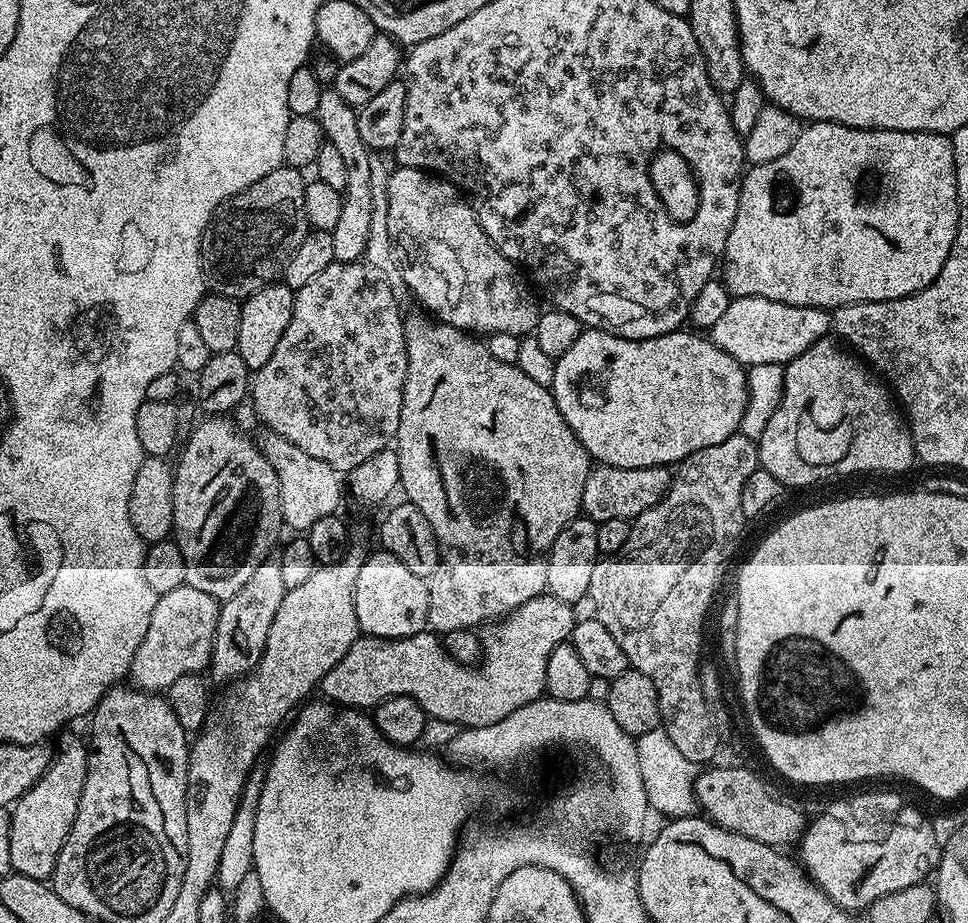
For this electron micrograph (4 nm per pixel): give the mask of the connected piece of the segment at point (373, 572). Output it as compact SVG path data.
M376 550L373 556L365 555L364 565L358 570L358 582L354 582L354 614L365 636L387 640L416 636L428 628L428 581L413 574L394 554Z

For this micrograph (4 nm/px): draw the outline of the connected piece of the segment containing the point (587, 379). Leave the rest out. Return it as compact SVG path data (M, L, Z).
M584 330L581 331L578 342L574 342L574 346L570 346L570 350L566 350L566 354L562 354L556 360L554 382L551 386L552 397L562 418L566 418L568 429L575 434L578 442L587 450L593 461L609 464L615 468L645 468L659 464L675 466L690 454L694 454L706 446L718 446L718 442L726 442L726 438L739 433L742 414L746 414L748 405L748 373L745 365L730 358L730 354L726 354L726 350L718 347L707 335L697 334L692 330L684 331L667 332L664 336L655 336L645 340L627 340L609 332Z

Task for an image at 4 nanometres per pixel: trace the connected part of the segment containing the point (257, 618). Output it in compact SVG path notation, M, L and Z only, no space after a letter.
M269 558L258 566L258 570L254 570L254 574L250 574L246 586L242 586L238 594L221 603L210 665L214 679L235 682L256 669L264 653L266 638L270 638L270 626L274 626L278 606L282 606L282 598L287 592L288 588L282 582L279 559Z

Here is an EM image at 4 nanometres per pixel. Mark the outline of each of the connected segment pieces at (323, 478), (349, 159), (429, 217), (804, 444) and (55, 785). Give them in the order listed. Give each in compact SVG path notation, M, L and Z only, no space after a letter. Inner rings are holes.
M275 434L269 435L267 438L269 440L262 444L262 451L270 462L270 466L274 466L274 474L278 476L282 518L285 525L296 531L293 533L304 534L307 533L310 526L314 526L314 522L318 522L318 518L337 515L336 507L340 504L340 492L342 496L341 473L335 472L329 464L322 462L322 458L314 458L311 454L306 454L306 450L298 450L298 446L294 446L294 442L286 442L286 438Z
M328 86L321 91L318 98L316 121L324 132L324 139L338 149L338 154L346 165L346 186L342 190L344 205L342 214L332 231L334 242L334 261L337 264L354 264L363 257L366 250L366 238L370 234L370 222L374 214L374 198L372 197L372 166L373 153L362 142L358 135L357 109L352 107L342 94L338 94L335 87Z
M397 167L395 171L386 180L386 226L400 262L400 271L404 274L407 291L413 292L435 319L466 332L501 332L521 338L535 333L542 308L536 305L532 297L533 289L525 273L490 242L478 222L476 211L460 189L449 180L425 172L422 168Z
M825 338L784 365L782 402L778 402L778 410L766 422L766 430L762 430L758 451L759 467L789 489L816 484L827 476L848 476L851 472L904 472L917 459L912 433L893 393L851 351L843 350L848 351L835 339Z
M76 736L59 737L60 752L55 753L52 764L16 800L10 808L10 862L12 872L22 874L26 878L51 881L58 854L62 854L62 846L74 826L74 818L78 814L78 802L82 798L82 786L86 782L88 769L88 750L85 741Z

